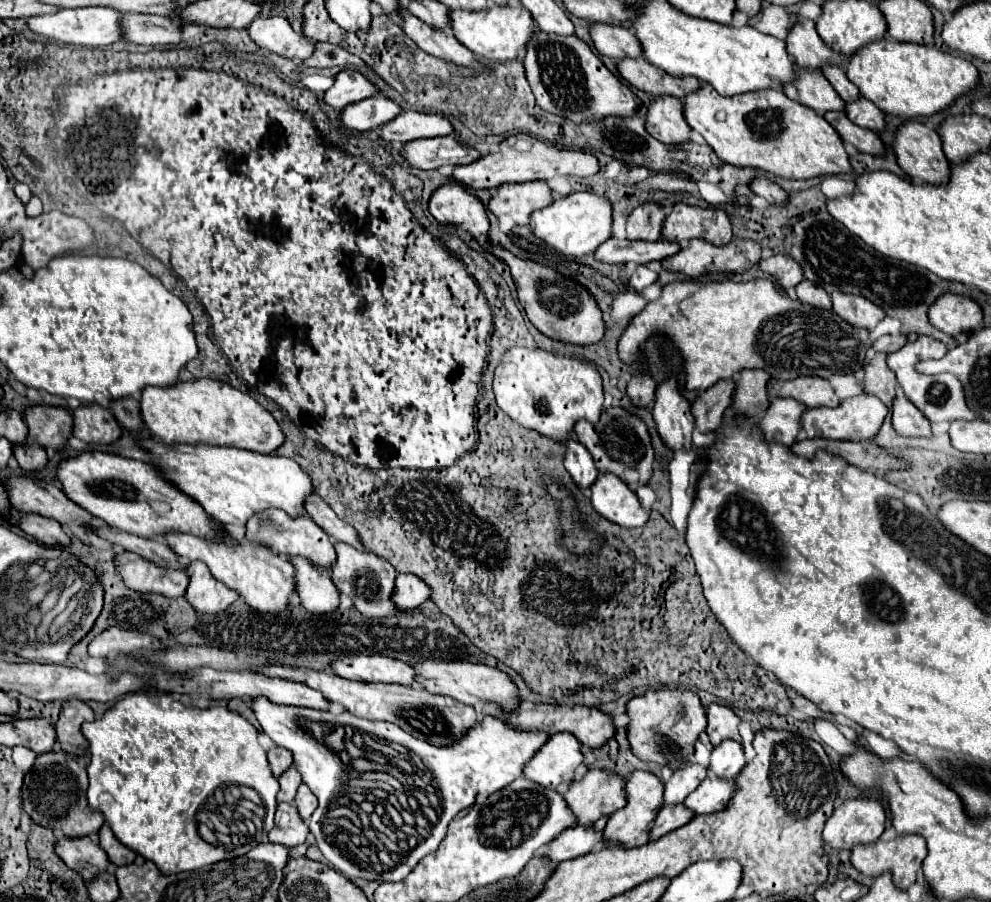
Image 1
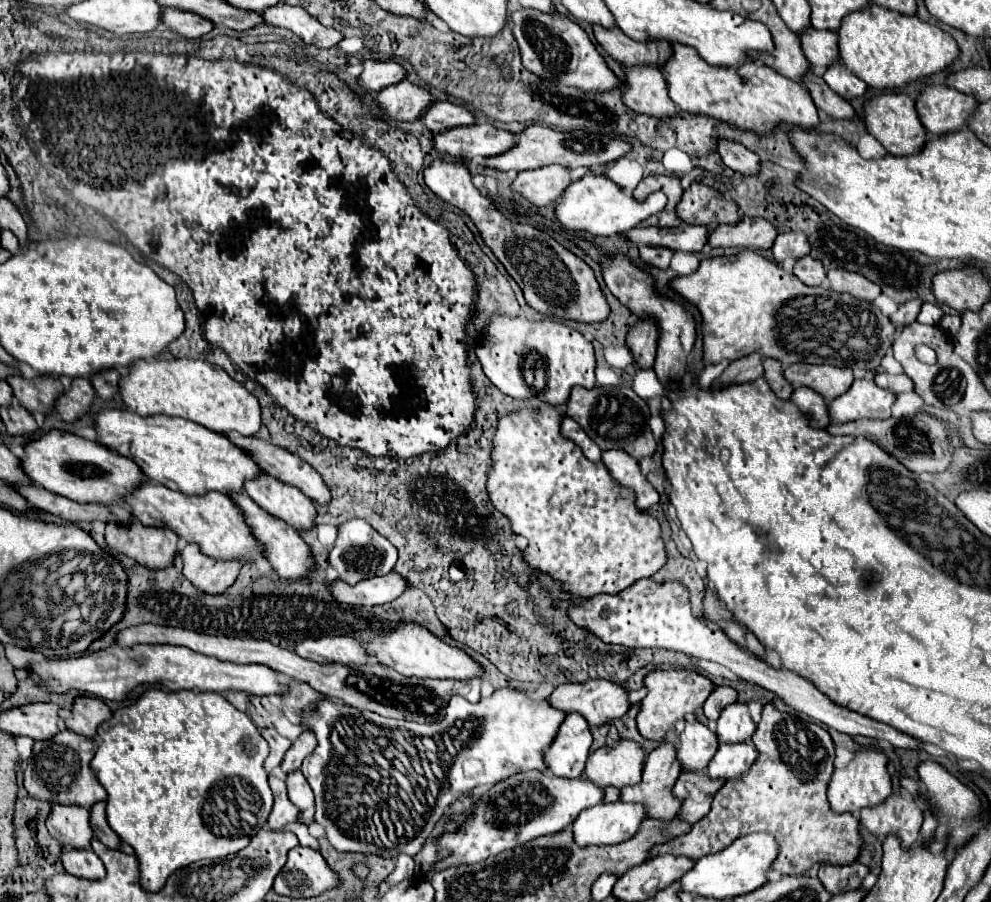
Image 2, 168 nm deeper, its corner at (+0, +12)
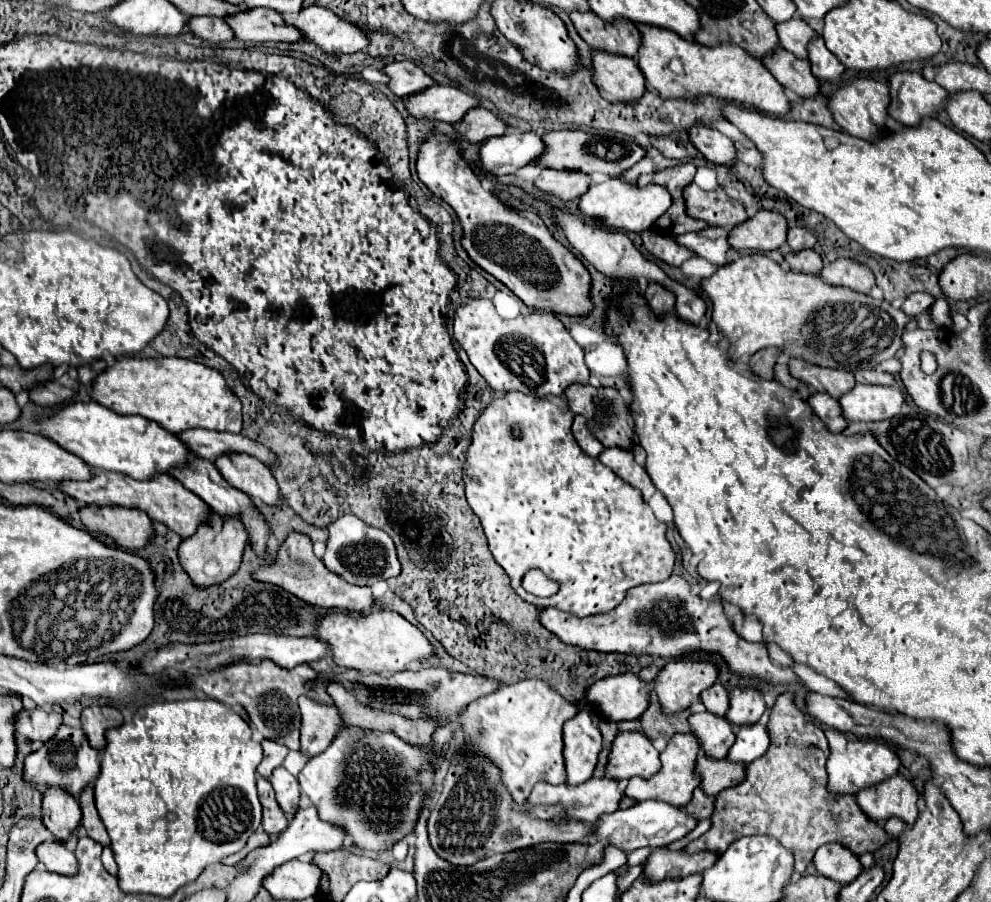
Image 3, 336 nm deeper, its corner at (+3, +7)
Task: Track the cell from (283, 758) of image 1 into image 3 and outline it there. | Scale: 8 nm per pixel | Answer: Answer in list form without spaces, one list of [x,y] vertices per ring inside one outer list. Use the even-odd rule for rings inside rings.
[[[264,740],[262,748],[264,748],[264,760],[258,766],[258,774],[264,776],[264,778],[270,778],[272,770],[278,768],[284,762],[284,758],[288,754],[288,748],[278,744],[278,742],[272,742],[272,740]]]

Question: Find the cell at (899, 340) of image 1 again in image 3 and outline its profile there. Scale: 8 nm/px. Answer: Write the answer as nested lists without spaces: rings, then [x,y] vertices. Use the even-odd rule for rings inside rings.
[[[914,292],[912,296],[906,298],[902,310],[908,314],[908,316],[918,316],[922,314],[924,310],[928,310],[932,304],[934,304],[934,296],[932,294],[926,294],[926,292]]]

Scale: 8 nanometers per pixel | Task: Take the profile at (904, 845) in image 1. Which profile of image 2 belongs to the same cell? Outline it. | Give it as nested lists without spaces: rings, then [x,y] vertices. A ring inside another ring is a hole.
[[[891,795],[883,805],[863,809],[859,823],[873,837],[885,839],[895,835],[901,839],[901,847],[909,849],[919,841],[919,829],[923,825],[923,809],[913,797]]]

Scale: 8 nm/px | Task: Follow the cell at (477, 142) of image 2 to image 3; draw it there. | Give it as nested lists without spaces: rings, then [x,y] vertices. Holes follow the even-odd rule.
[[[512,132],[480,144],[482,164],[494,176],[514,174],[516,170],[534,164],[544,152],[546,144],[534,132]]]

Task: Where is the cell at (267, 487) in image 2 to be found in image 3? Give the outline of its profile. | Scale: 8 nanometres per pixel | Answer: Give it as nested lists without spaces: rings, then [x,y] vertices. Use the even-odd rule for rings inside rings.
[[[232,452],[216,458],[218,472],[232,484],[234,488],[246,492],[250,498],[258,498],[264,504],[278,504],[280,490],[278,482],[272,476],[270,468],[256,460],[254,456]]]

